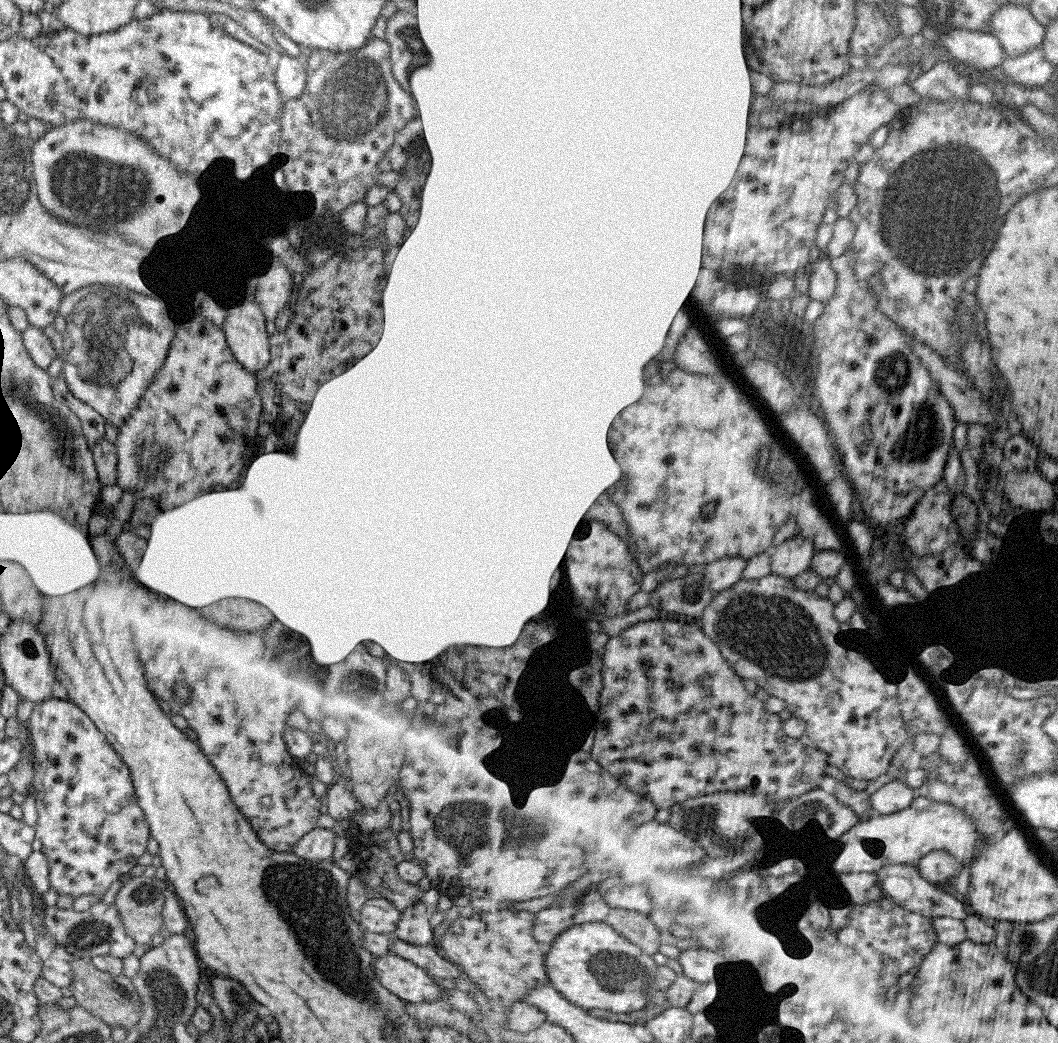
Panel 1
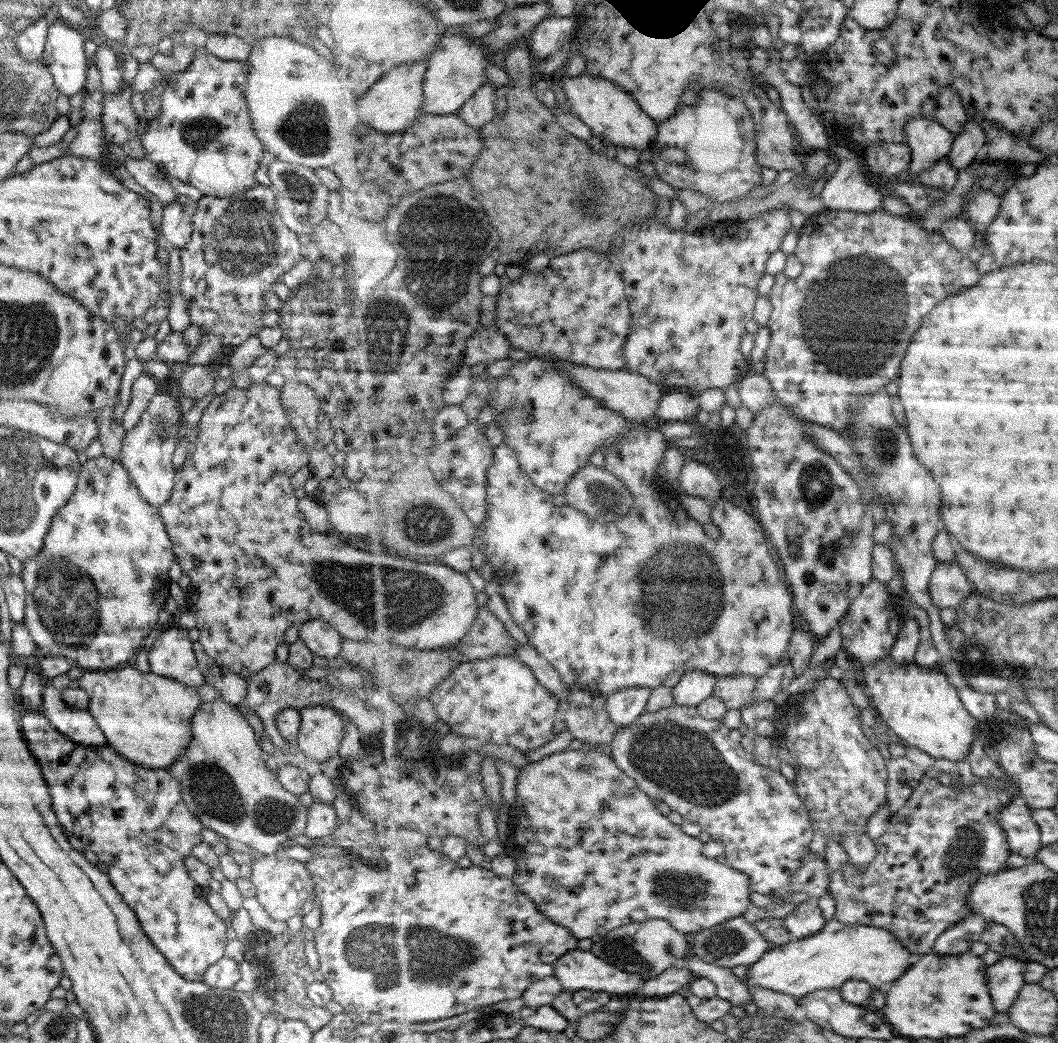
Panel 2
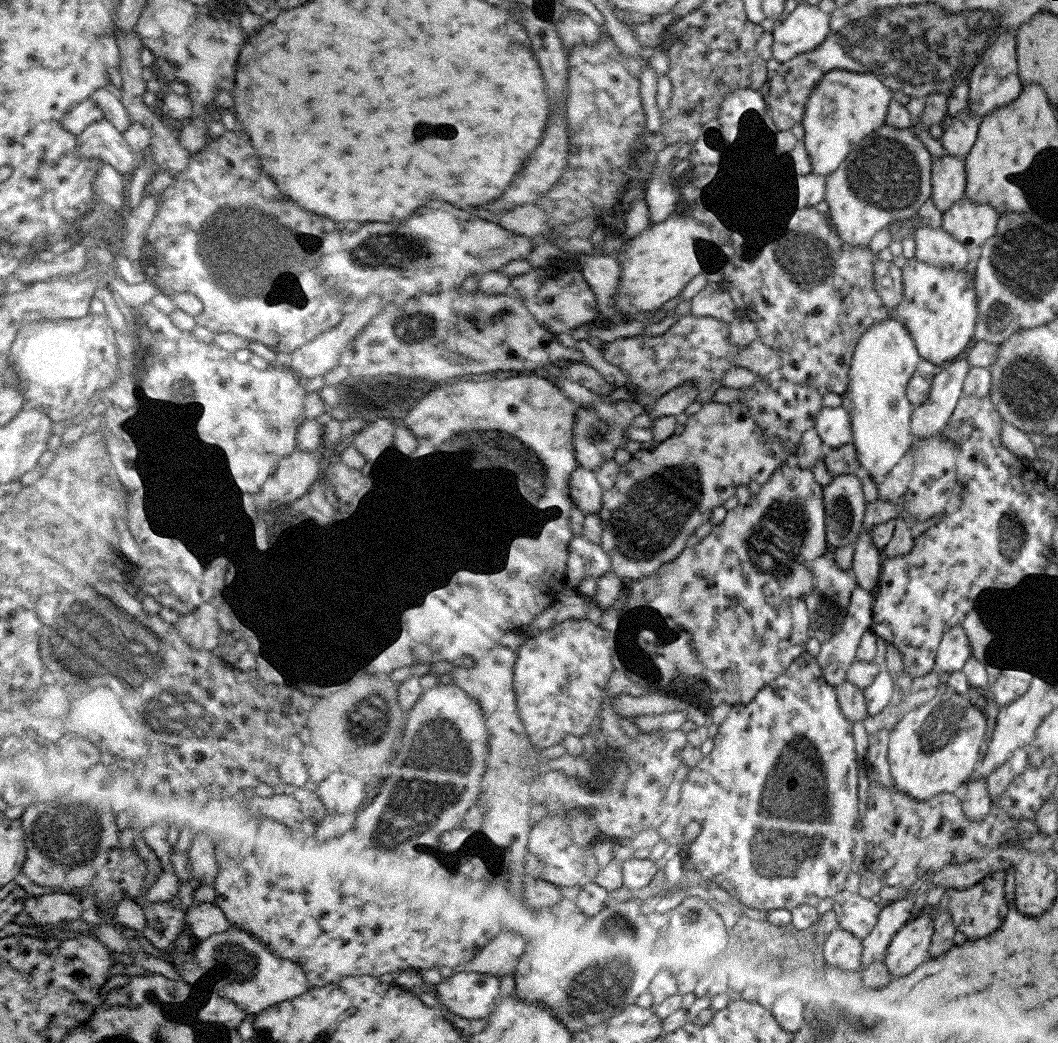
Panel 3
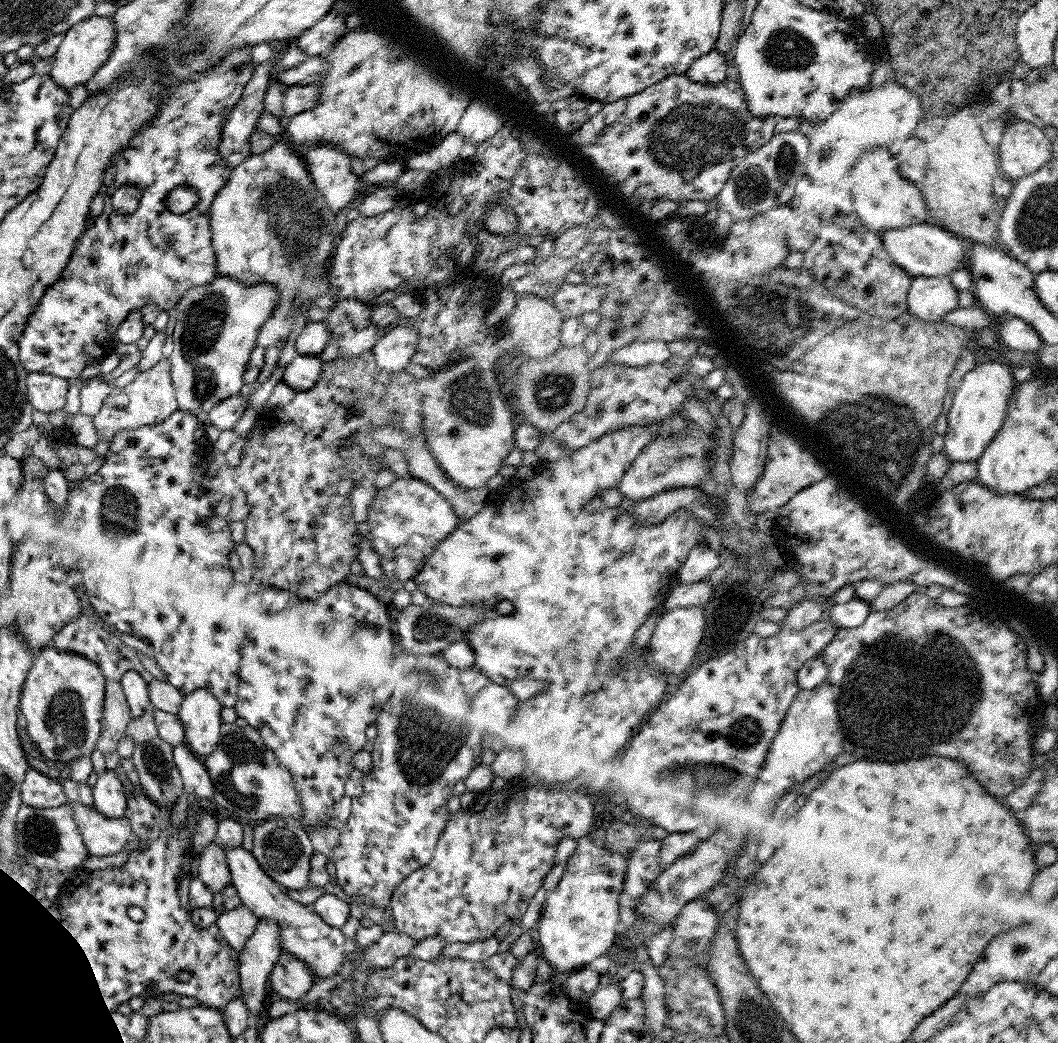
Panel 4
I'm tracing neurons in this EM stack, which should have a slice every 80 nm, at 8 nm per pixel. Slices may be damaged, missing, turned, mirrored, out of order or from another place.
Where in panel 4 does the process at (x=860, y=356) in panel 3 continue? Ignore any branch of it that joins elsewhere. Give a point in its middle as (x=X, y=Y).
(x=304, y=936)

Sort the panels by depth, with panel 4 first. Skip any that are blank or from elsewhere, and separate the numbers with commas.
4, 1, 2, 3

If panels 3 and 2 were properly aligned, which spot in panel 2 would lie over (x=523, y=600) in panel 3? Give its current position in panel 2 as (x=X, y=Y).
(x=568, y=651)

